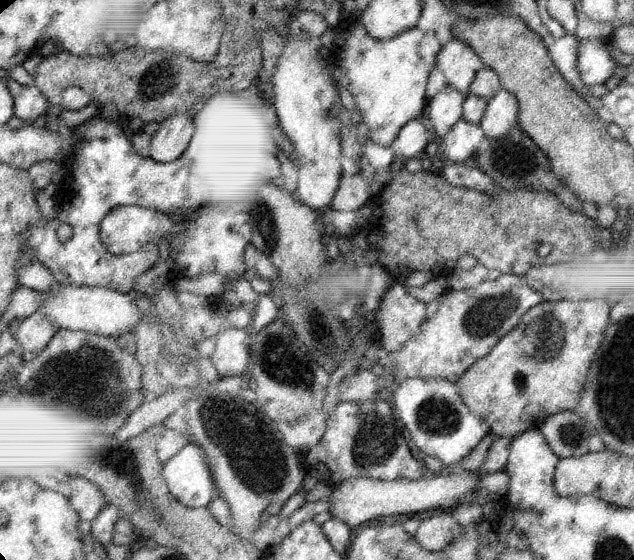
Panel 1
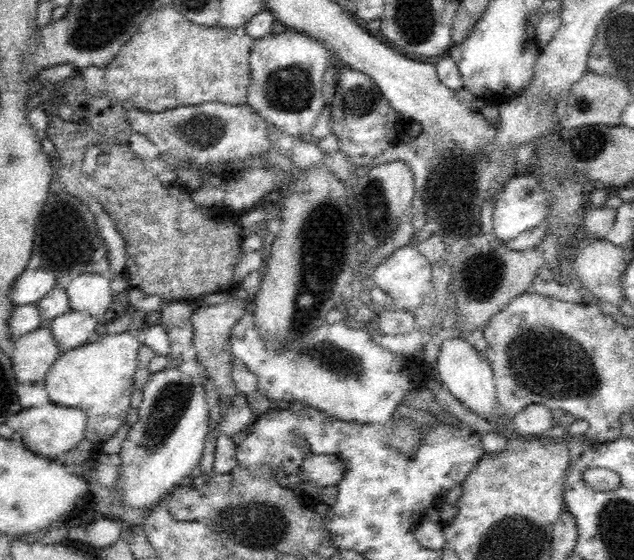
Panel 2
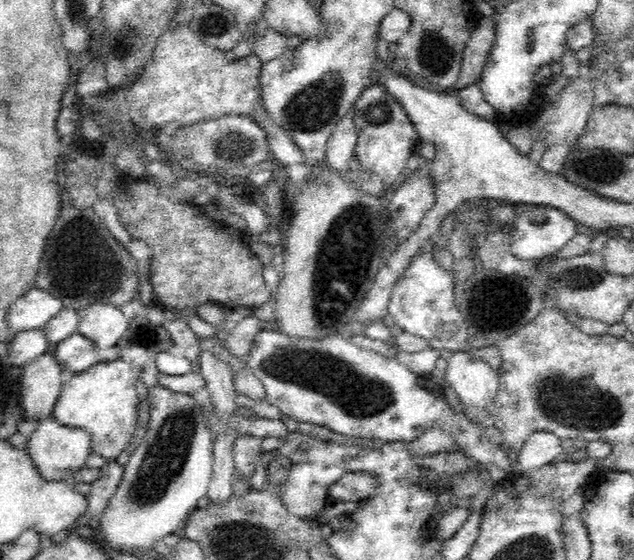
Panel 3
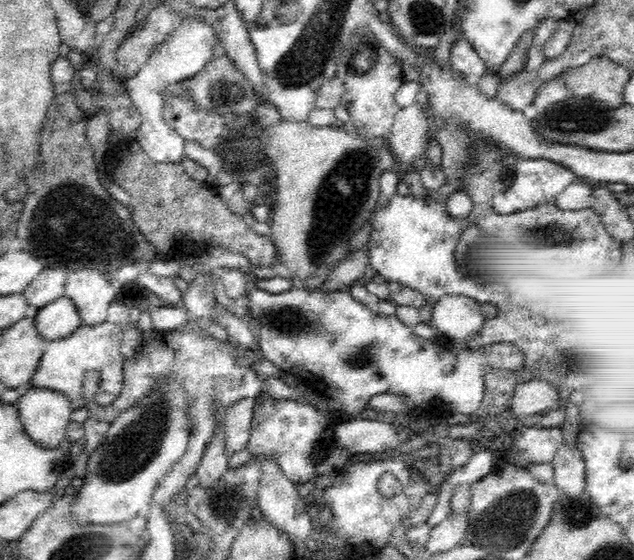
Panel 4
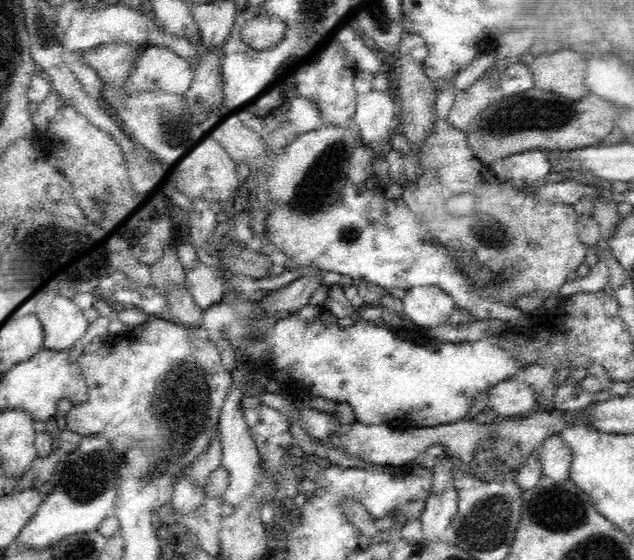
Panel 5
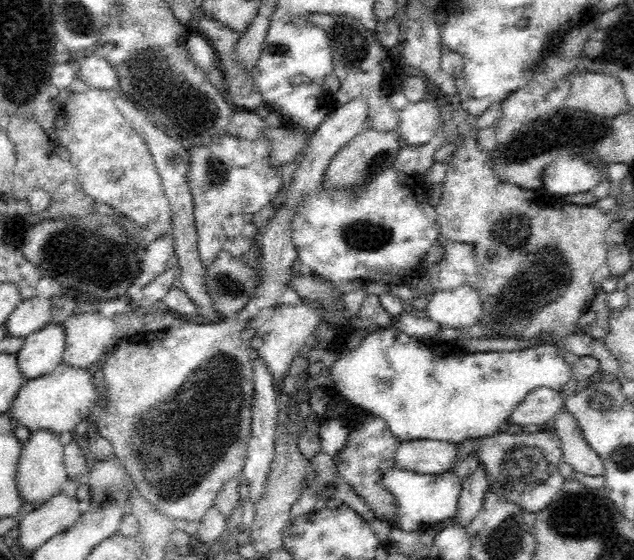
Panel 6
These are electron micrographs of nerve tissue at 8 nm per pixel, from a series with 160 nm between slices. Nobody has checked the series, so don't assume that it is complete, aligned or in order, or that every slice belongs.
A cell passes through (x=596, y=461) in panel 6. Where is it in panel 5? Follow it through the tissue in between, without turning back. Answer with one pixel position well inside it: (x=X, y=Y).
(x=555, y=459)

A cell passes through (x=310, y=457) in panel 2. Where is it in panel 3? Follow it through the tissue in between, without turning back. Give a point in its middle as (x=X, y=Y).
(x=354, y=486)

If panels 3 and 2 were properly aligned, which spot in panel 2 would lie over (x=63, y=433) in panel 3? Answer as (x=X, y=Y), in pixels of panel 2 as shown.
(x=52, y=414)

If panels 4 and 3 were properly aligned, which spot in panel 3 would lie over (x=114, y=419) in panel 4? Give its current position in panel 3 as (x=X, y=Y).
(x=125, y=461)

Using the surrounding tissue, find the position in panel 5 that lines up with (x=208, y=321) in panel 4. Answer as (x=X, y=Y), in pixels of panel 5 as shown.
(x=179, y=332)

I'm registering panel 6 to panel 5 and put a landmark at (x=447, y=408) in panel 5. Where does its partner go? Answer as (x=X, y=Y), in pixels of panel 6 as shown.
(x=472, y=421)

